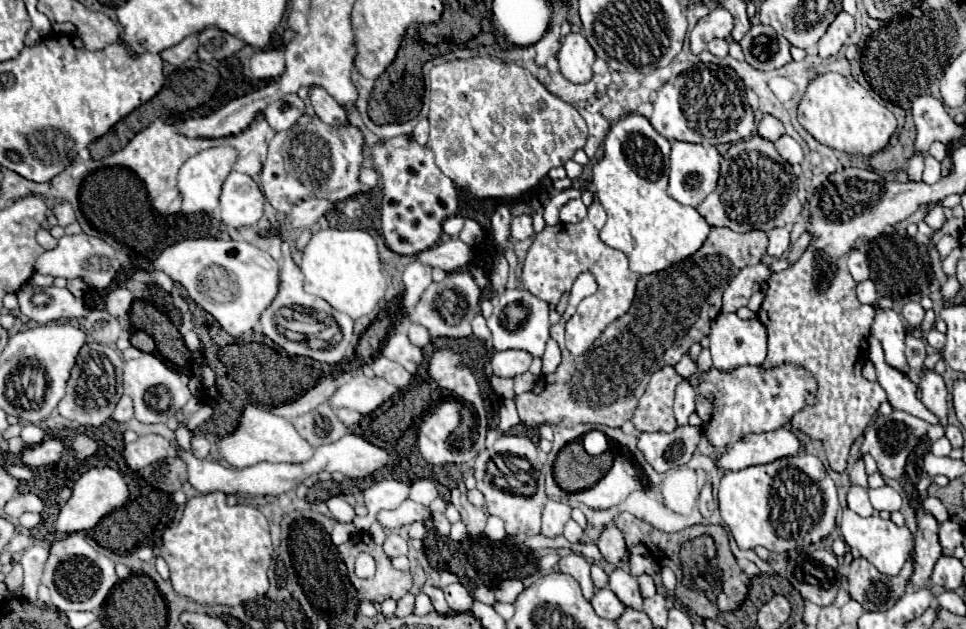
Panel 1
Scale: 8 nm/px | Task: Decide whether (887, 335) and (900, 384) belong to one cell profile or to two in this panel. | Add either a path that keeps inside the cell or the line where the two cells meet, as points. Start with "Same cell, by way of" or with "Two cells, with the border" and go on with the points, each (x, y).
Two cells, with the border (870, 336), (874, 336), (881, 342), (885, 362), (891, 368), (896, 368), (899, 372), (905, 373), (905, 376), (912, 376)

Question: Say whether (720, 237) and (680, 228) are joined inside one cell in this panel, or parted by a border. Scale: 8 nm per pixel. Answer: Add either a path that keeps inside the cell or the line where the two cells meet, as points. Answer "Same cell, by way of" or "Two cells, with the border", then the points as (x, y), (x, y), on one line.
Two cells, with the border (640, 277), (662, 272), (698, 252), (709, 237), (712, 227)

